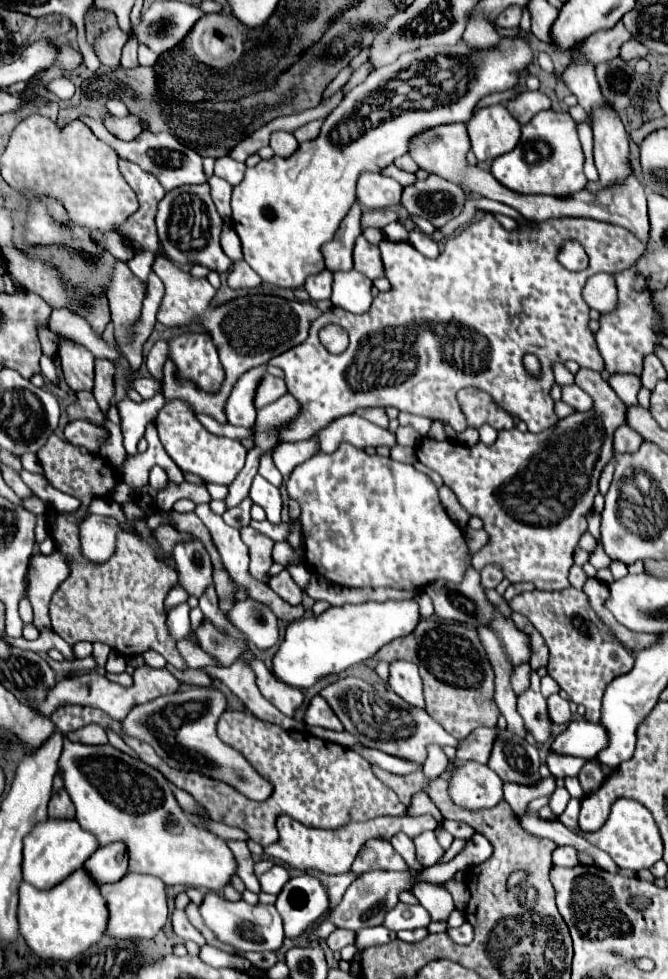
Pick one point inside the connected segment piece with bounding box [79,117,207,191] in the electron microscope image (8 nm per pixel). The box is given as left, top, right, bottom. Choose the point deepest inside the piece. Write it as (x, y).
(174, 165)

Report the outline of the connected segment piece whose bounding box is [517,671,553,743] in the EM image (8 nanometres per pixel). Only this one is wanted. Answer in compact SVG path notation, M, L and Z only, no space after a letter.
M531 671L529 681L531 681L529 689L523 691L521 695L517 695L517 711L523 717L529 735L537 743L543 743L549 739L553 725L551 725L551 719L547 713L547 703L539 691L539 675L535 671Z

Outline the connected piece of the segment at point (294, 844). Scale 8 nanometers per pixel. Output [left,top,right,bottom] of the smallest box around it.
[263,815,437,875]

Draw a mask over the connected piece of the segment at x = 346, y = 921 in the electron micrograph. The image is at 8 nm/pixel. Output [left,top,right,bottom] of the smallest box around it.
[327,871,419,929]

